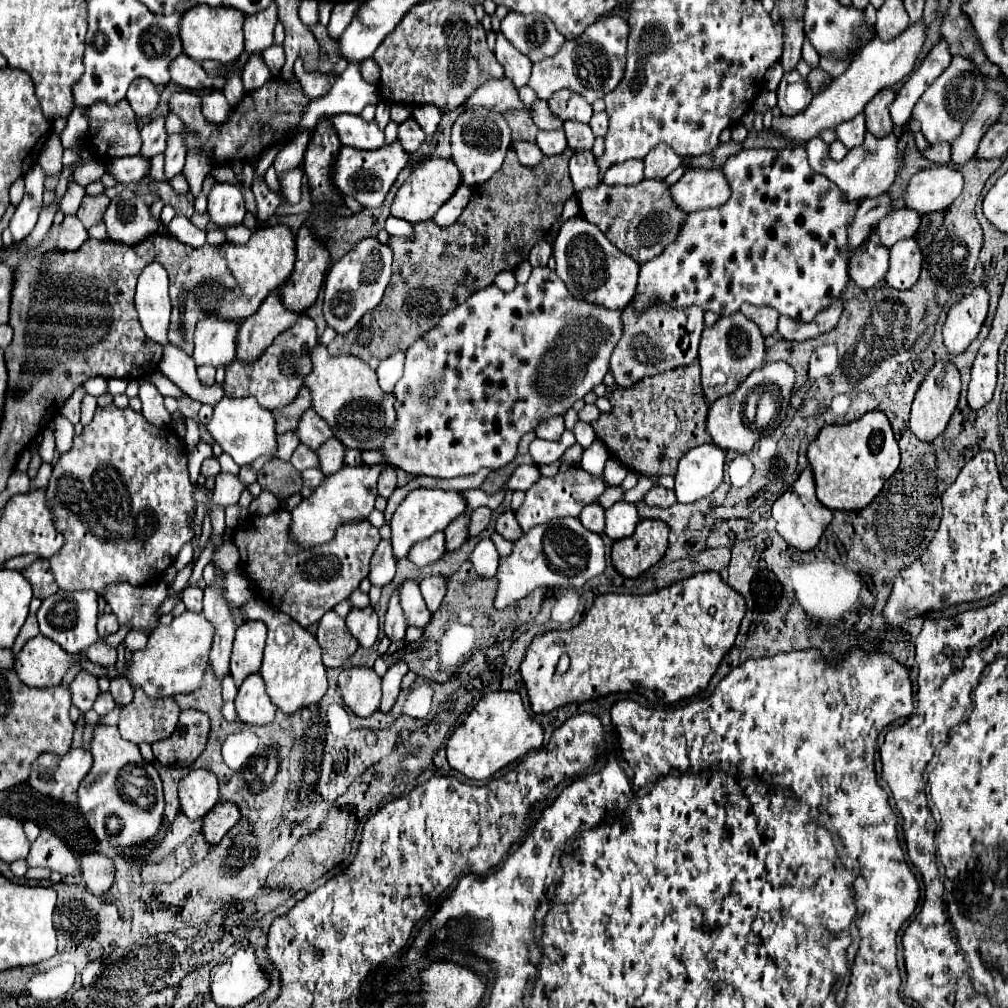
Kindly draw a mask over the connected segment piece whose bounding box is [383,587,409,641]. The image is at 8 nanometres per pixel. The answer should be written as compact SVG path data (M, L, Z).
M399 587L393 591L391 599L389 599L389 607L387 607L387 613L385 613L385 635L391 637L391 641L399 641L405 637L405 631L407 631L407 621L403 617L403 611L399 609Z

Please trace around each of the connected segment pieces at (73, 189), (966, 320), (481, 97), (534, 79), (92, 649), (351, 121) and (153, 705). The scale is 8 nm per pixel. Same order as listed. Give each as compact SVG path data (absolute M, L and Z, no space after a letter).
M71 181L59 209L61 209L65 215L73 215L75 209L79 209L83 197L85 197L85 187L81 187L81 185L77 185L75 181Z
M977 287L971 295L951 305L943 325L943 341L949 353L963 353L977 337L989 309L989 293Z
M507 77L485 81L465 103L465 109L477 107L477 105L489 105L493 111L507 111L518 109L530 113L530 107L526 107L517 97L517 89L507 81Z
M609 15L595 25L589 25L583 37L565 41L559 47L555 57L545 57L539 63L533 63L529 87L537 93L539 99L547 101L555 91L571 89L583 95L589 103L595 99L603 99L611 93L623 79L625 71L625 49L627 49L627 23L619 15Z
M97 639L95 645L89 645L89 647L85 649L85 655L87 655L93 663L97 663L97 665L115 665L115 663L117 663L117 649L111 647L111 645L107 645L107 643L101 641L101 639Z
M342 113L330 116L329 121L335 127L342 145L350 145L355 149L379 149L383 145L383 131L375 121L365 121L359 115Z
M135 689L135 699L121 709L117 727L131 743L155 743L175 731L179 713L181 709L173 697L151 699L141 689Z

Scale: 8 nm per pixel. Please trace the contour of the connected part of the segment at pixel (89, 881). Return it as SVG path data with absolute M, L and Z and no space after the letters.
M89 853L81 857L81 875L85 879L87 889L101 897L109 891L111 883L113 883L113 875L115 875L115 865L109 857L101 855L101 853Z

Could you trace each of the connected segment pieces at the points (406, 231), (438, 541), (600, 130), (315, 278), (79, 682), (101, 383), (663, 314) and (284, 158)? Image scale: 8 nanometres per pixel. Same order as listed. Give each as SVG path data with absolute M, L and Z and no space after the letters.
M389 215L387 221L385 221L385 231L387 231L389 235L395 235L395 237L411 237L413 227L411 227L409 221L401 221L401 219Z
M435 533L419 543L415 543L411 547L411 553L407 555L415 565L423 567L423 565L431 565L437 559L441 559L445 553L445 535L443 533Z
M593 113L591 121L589 121L593 133L595 133L595 135L601 135L601 137L607 135L607 123L609 123L607 113Z
M303 227L299 231L299 235L297 235L297 259L295 259L295 267L293 267L295 277L291 273L291 277L287 279L287 283L281 289L277 289L283 305L289 311L303 313L307 307L311 307L315 303L315 299L319 295L319 289L321 289L321 283L323 283L323 275L325 275L327 265L329 265L329 253L327 253L327 249L313 237L313 233L307 227Z
M81 671L81 673L75 677L75 681L71 683L69 691L71 691L71 697L73 697L73 705L75 705L81 713L85 713L85 711L89 711L89 709L93 707L93 701L95 701L97 695L99 695L97 677L93 677L91 673Z
M95 377L95 379L91 379L91 381L85 381L85 383L83 383L83 389L85 389L87 393L99 397L101 393L107 391L107 379L103 379L103 377Z
M631 303L623 309L623 337L611 355L611 373L615 383L621 387L631 387L645 375L657 375L671 371L675 367L689 365L697 359L697 347L703 331L705 311L699 305L687 309L663 309L663 305L653 305L647 313L635 313Z
M311 129L309 131L303 131L297 135L297 139L293 139L293 143L289 143L287 147L283 147L273 163L275 171L277 173L283 173L283 171L289 171L289 169L295 169L301 161L303 161L303 155L305 155L305 149L307 149L307 141L311 137Z

